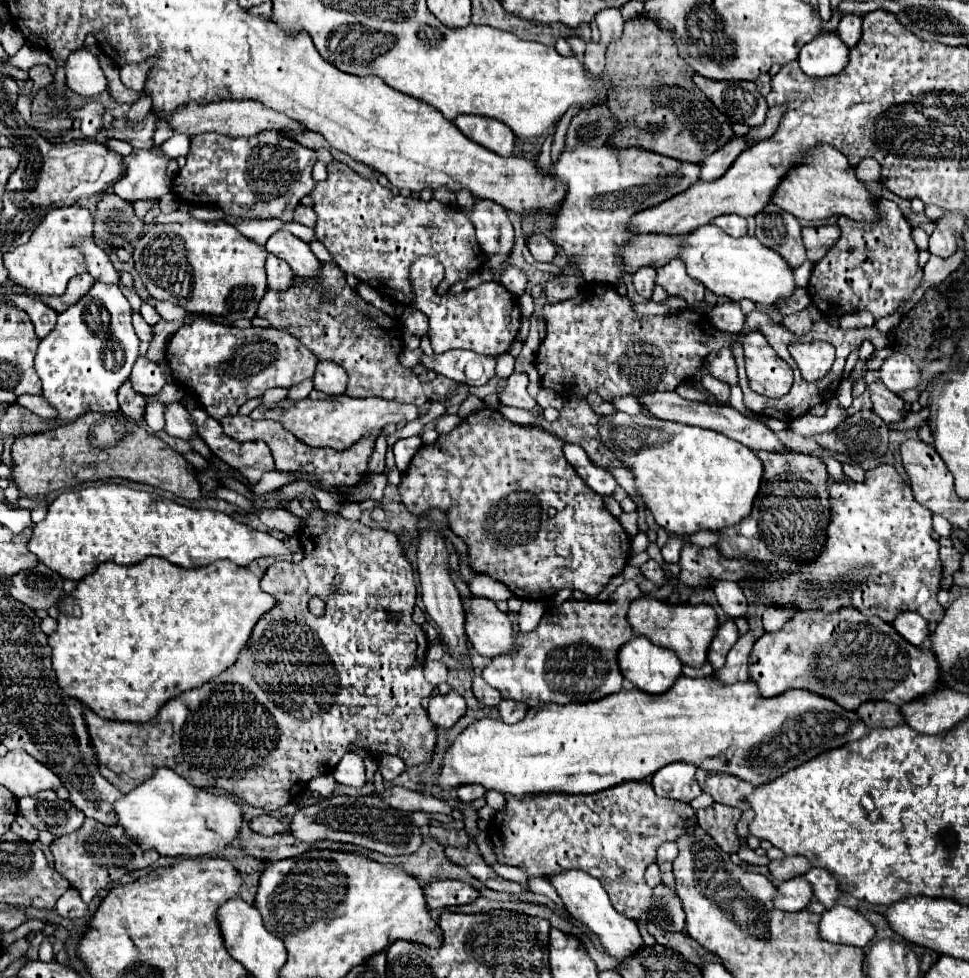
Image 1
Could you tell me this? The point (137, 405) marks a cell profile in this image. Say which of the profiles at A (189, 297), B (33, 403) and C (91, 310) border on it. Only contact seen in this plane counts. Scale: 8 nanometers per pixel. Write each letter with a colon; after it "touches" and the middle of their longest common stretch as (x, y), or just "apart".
A: apart
B: apart
C: touches (117, 392)

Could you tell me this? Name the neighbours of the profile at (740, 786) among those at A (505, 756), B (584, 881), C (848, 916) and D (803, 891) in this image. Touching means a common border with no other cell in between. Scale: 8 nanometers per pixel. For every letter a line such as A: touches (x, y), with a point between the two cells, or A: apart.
A: touches (728, 773)
B: apart
C: apart
D: apart

